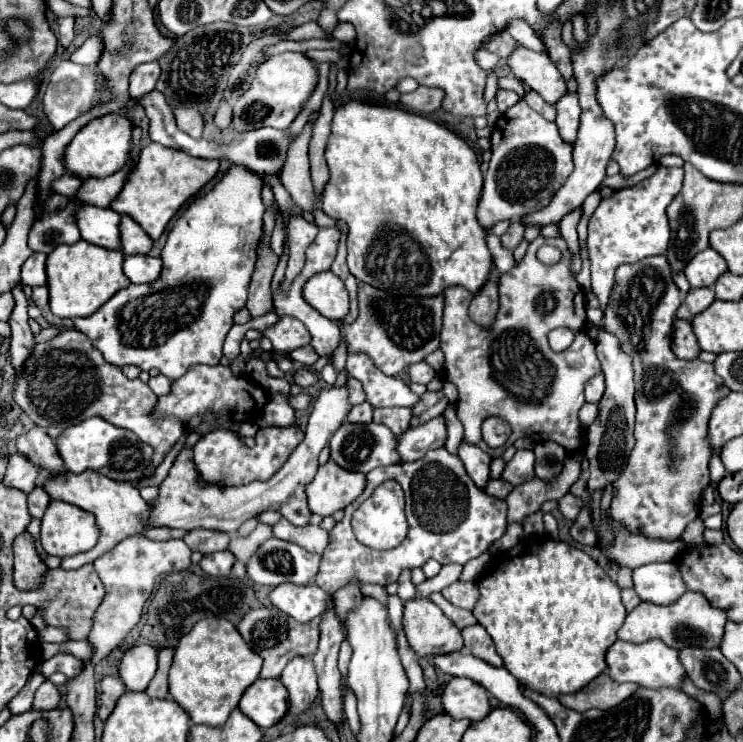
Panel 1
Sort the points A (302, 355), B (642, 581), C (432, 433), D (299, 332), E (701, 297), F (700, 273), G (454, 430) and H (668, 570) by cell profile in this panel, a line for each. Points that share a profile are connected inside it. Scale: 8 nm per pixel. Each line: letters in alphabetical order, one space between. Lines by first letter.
A
B H
C
D
E
F
G

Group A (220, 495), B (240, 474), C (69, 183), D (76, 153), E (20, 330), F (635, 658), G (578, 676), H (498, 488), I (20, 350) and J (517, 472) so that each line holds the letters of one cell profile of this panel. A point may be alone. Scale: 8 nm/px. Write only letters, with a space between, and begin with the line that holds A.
A
B
C
D
E I
F
G
H
J

